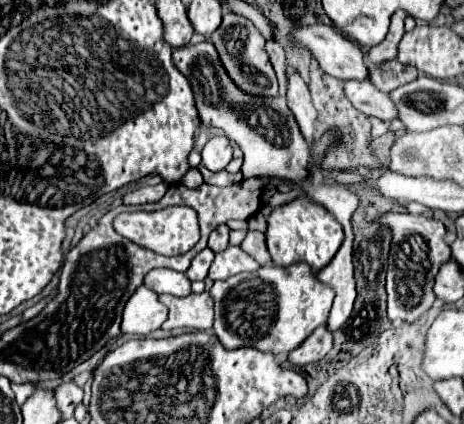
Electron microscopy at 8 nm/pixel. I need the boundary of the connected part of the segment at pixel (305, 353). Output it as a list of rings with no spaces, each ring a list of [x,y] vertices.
[[[319,325],[307,341],[303,341],[293,353],[289,353],[289,361],[293,365],[307,365],[321,361],[333,347],[333,333],[327,325]]]

